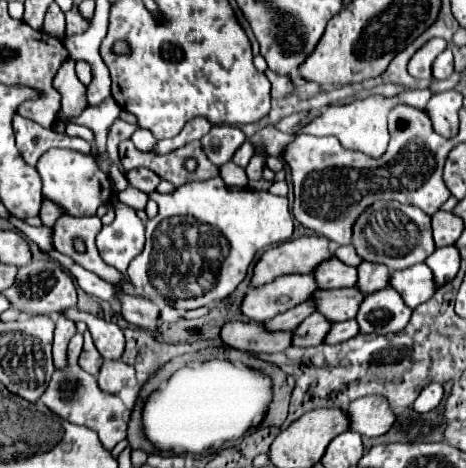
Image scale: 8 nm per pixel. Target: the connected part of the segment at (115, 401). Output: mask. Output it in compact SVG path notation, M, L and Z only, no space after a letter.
M75 334L69 342L69 348L67 348L67 364L73 366L75 370L55 370L55 376L53 380L49 382L47 390L43 392L41 396L41 402L51 410L55 412L57 416L61 416L63 420L71 422L71 424L79 424L79 426L87 426L89 430L97 432L101 444L107 448L107 450L113 450L113 446L125 438L125 432L127 432L127 426L123 422L123 412L125 412L125 404L119 396L113 396L113 394L107 394L103 392L99 386L97 386L97 378L91 376L89 372L81 370L77 366L77 358L81 354L81 346L83 346L83 334Z

